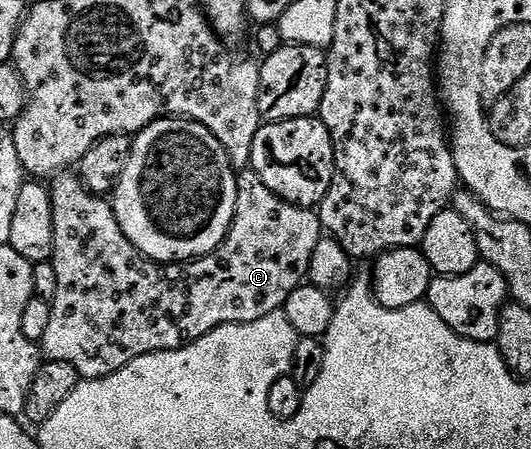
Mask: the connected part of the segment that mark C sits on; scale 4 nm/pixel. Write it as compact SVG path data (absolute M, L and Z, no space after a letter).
M250 169L240 170L237 181L237 205L235 206L235 216L231 222L229 233L221 241L221 245L213 253L202 255L200 259L193 259L185 263L157 263L153 259L145 259L139 251L121 233L121 225L117 225L114 206L106 198L94 195L88 187L83 184L78 174L59 175L55 179L55 184L50 184L51 200L53 201L53 253L49 262L53 269L57 269L57 293L51 300L51 312L49 313L49 326L41 344L41 351L47 359L53 361L65 361L77 369L77 373L83 379L100 379L109 377L117 373L129 361L133 361L142 355L157 353L158 351L176 351L185 346L186 343L197 341L205 337L213 329L223 327L226 323L248 323L257 321L257 317L265 317L269 313L282 309L289 293L297 289L307 279L309 261L313 261L313 249L317 249L317 241L324 238L325 232L318 214L310 207L298 207L292 203L287 203L277 193L273 193L260 181L257 173Z

